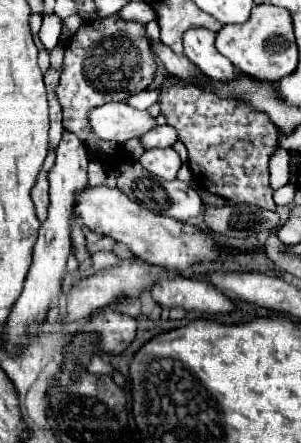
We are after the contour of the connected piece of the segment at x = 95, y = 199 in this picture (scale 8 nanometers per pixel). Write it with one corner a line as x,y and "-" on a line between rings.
88,187
80,193
76,199
76,213
82,219
82,223
102,235
110,235
114,241
124,243
138,259
144,259
152,265
172,269
172,271
188,271
188,267
200,265
200,263
210,263
216,259
224,257
238,257
244,251
218,245
212,237
212,233
202,231
194,225
180,223
172,217
164,215
154,215
130,201
122,191
118,189
108,189
108,187

